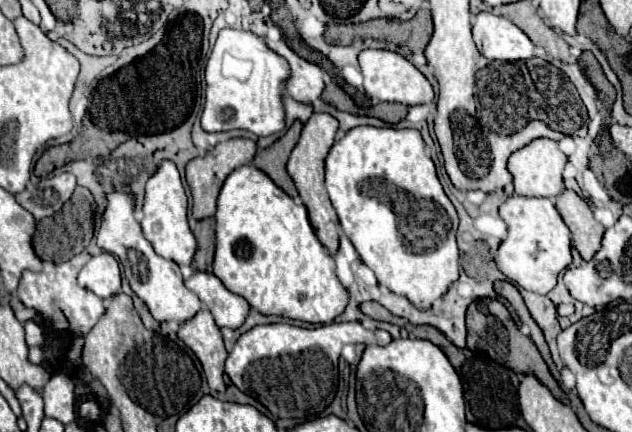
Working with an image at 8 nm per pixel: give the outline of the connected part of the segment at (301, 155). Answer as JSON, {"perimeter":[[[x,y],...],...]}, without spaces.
{"perimeter":[[[314,113],[310,117],[310,121],[304,125],[300,141],[298,141],[298,145],[292,151],[290,161],[288,161],[288,173],[290,173],[292,181],[296,183],[296,189],[300,193],[302,203],[308,209],[310,223],[312,223],[318,239],[320,239],[320,243],[330,253],[336,253],[336,249],[340,245],[340,237],[338,237],[338,231],[336,231],[338,217],[336,217],[336,211],[334,211],[334,207],[332,207],[332,203],[328,199],[326,187],[324,187],[324,159],[326,159],[330,147],[334,145],[336,131],[338,131],[338,121],[332,115],[328,115],[328,113]]]}

